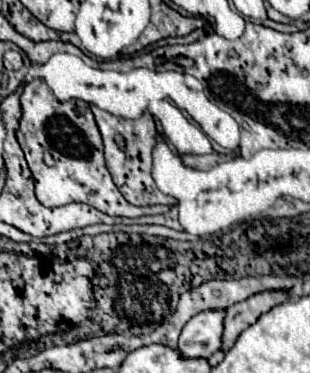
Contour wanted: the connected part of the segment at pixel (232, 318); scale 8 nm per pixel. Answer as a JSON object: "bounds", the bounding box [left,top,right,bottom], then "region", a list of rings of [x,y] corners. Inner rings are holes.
{"bounds":[222,291,288,353],"region":[[[266,291],[248,297],[246,301],[234,303],[226,309],[224,317],[224,333],[222,333],[222,351],[226,353],[238,339],[238,335],[248,329],[260,315],[268,313],[272,307],[284,303],[288,297],[282,291]]]}

